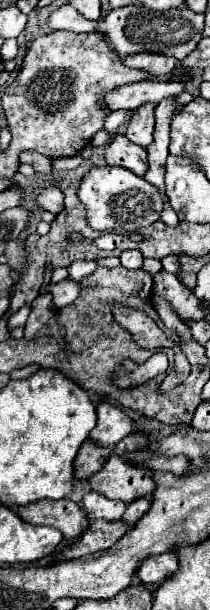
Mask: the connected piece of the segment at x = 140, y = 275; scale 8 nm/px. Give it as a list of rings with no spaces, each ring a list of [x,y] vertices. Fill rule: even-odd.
[[[124,266],[116,268],[96,268],[94,274],[86,276],[80,280],[82,286],[118,286],[126,294],[148,298],[152,294],[152,276],[138,268],[138,270],[128,270]]]

